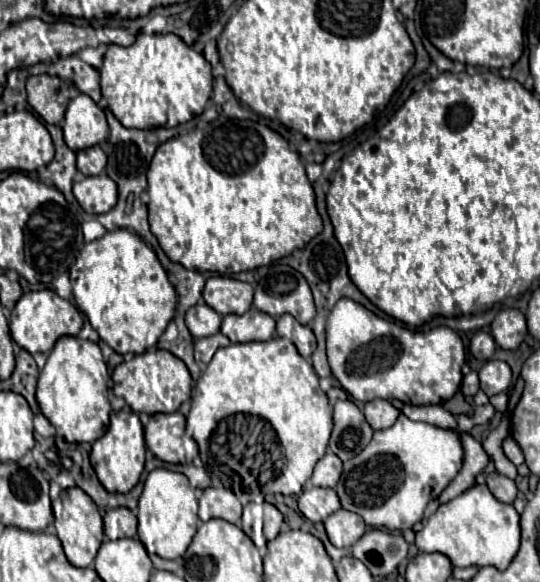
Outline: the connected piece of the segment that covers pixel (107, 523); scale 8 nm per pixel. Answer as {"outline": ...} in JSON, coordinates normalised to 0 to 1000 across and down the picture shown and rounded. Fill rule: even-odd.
{"outline":[[[237,873],[200,876],[193,887],[193,918],[204,928],[248,924],[252,921],[252,887]]]}

